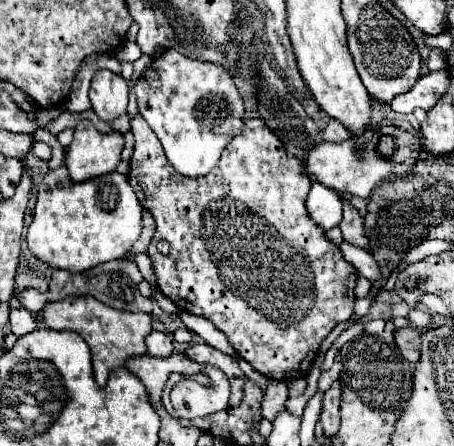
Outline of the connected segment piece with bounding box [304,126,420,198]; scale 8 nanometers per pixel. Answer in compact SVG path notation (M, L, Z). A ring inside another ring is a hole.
M372 128L366 134L366 144L362 148L362 158L356 154L354 142L352 140L344 140L340 144L332 144L332 142L318 142L316 146L312 146L310 150L306 150L304 156L304 172L308 178L324 184L326 188L332 188L336 192L342 194L352 194L358 198L366 198L382 180L392 180L392 178L402 178L404 174L408 174L414 164L416 158L420 154L420 140L418 134L414 130L400 130L400 128L384 128L386 132L396 136L396 152L394 158L386 158L378 152L378 140L380 140L380 132L374 132Z

